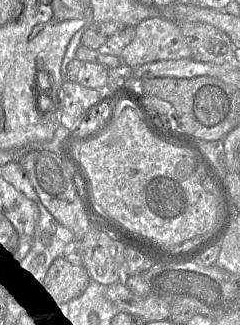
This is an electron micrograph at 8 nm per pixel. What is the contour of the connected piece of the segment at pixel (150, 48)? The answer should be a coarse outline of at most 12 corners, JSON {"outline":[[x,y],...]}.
{"outline":[[163,16],[136,25],[120,56],[132,69],[191,58],[179,25]]}

